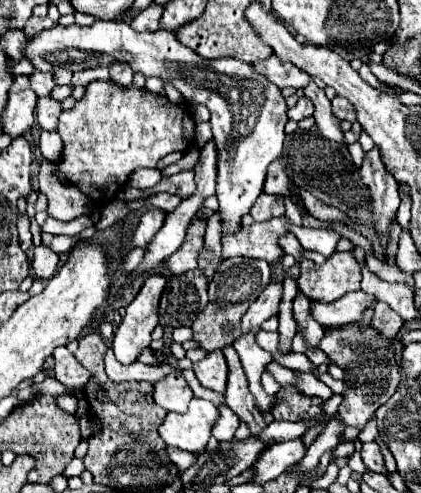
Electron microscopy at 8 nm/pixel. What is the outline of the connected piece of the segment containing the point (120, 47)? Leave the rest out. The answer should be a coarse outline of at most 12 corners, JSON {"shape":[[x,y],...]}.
{"shape":[[55,25],[27,41],[39,71],[111,67],[171,83],[211,113],[223,235],[283,151],[277,85],[175,33]]}

